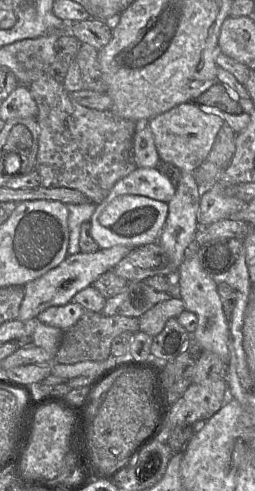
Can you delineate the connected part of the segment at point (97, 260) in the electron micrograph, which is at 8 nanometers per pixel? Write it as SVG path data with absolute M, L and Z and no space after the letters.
M114 246L99 249L93 253L80 252L68 255L57 267L24 285L25 296L20 306L18 319L30 324L47 308L72 302L79 291L91 286L103 273L112 270L131 250L126 246Z

